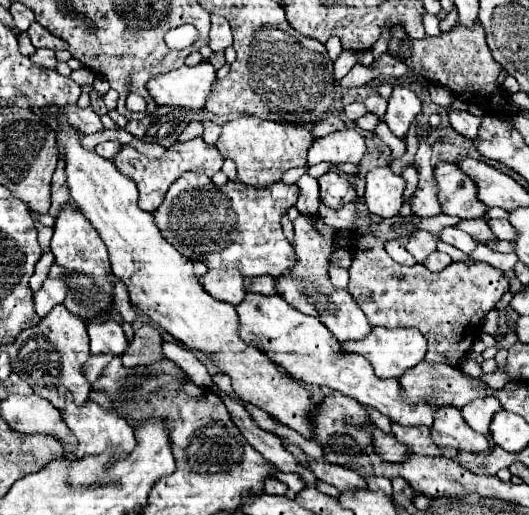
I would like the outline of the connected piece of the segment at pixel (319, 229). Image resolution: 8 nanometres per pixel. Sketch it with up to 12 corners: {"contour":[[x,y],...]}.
{"contour":[[321,218],[293,220],[297,266],[279,296],[317,316],[337,340],[373,326],[327,276],[337,234]]}

